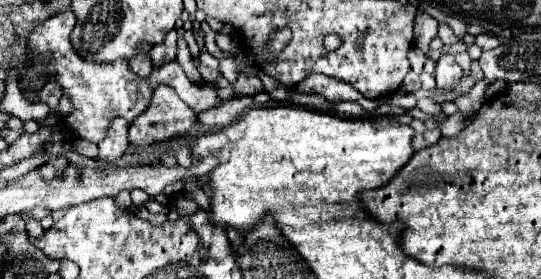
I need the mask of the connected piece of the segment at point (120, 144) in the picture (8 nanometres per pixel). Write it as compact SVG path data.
M112 118L104 140L98 144L96 160L102 166L110 166L126 152L126 148L128 148L128 122L124 118Z

